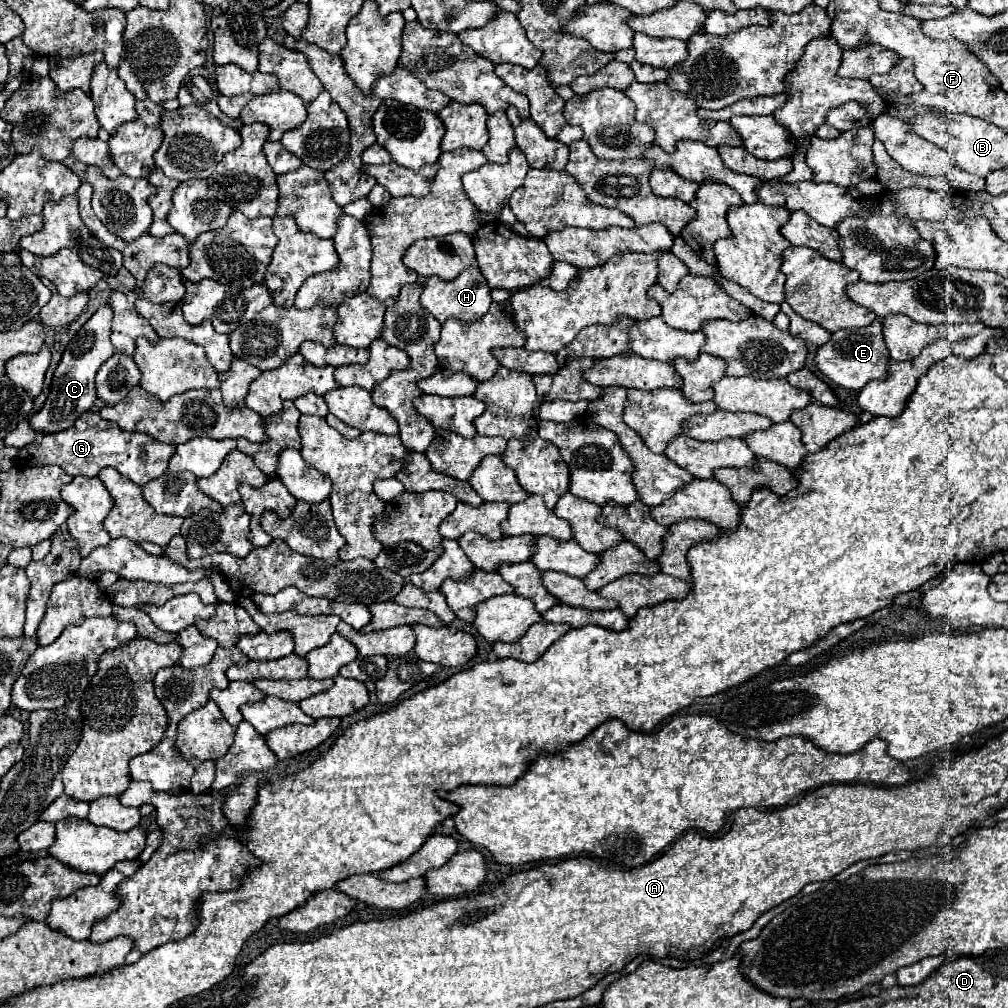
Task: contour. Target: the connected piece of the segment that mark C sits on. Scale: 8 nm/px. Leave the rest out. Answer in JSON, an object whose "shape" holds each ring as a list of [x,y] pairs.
{"shape":[[[109,305],[99,307],[99,311],[81,327],[81,331],[71,339],[71,343],[67,345],[53,381],[51,381],[51,393],[43,405],[41,411],[37,411],[35,415],[29,417],[29,425],[33,431],[37,433],[59,433],[63,429],[69,429],[75,419],[89,411],[97,399],[95,395],[95,373],[99,371],[99,367],[115,353],[111,341],[109,341],[109,333],[111,333],[111,317],[113,311]]]}

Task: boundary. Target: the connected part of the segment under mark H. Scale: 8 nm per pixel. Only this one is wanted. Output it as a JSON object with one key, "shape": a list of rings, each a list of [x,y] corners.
{"shape":[[[469,267],[467,271],[463,271],[453,281],[443,281],[439,277],[429,277],[429,281],[425,283],[423,293],[421,293],[421,305],[427,311],[431,311],[431,315],[439,323],[443,323],[447,319],[459,319],[459,321],[473,323],[489,311],[489,307],[491,307],[491,289],[487,287],[483,275],[479,273],[479,267]]]}

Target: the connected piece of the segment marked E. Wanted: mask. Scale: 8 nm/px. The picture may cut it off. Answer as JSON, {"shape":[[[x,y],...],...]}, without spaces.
{"shape":[[[875,319],[867,327],[841,329],[837,333],[833,333],[831,339],[825,345],[821,345],[815,353],[817,369],[829,381],[841,385],[843,389],[851,389],[851,391],[859,391],[861,387],[865,387],[873,379],[885,379],[887,359],[889,359],[889,351],[887,351],[885,341],[883,341],[881,319]]]}

